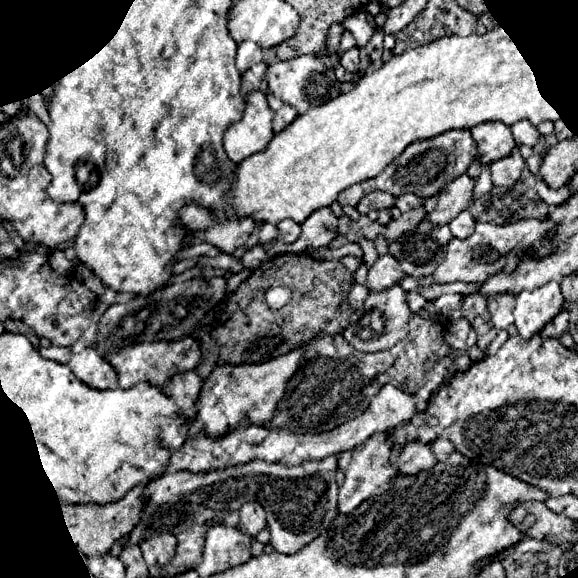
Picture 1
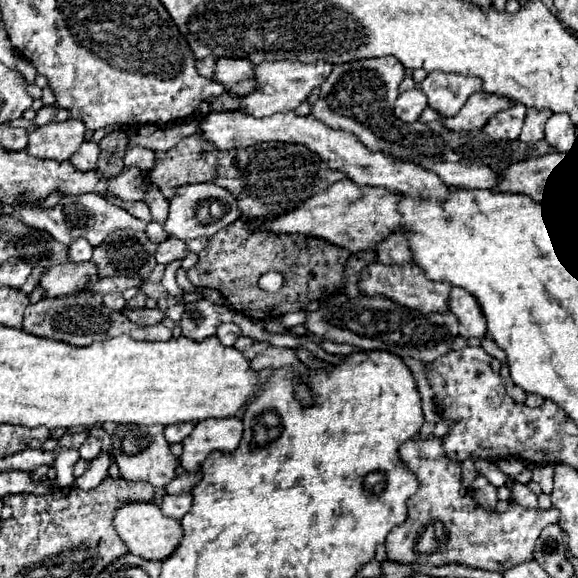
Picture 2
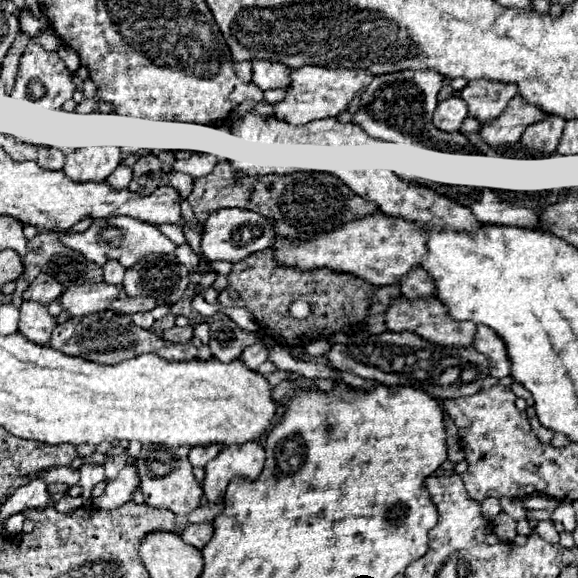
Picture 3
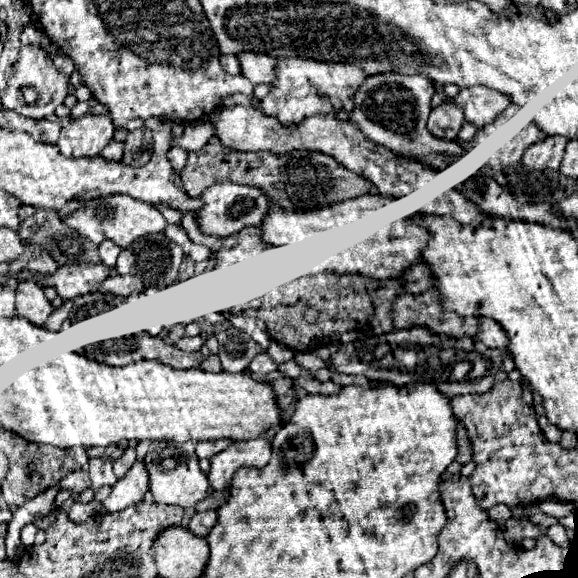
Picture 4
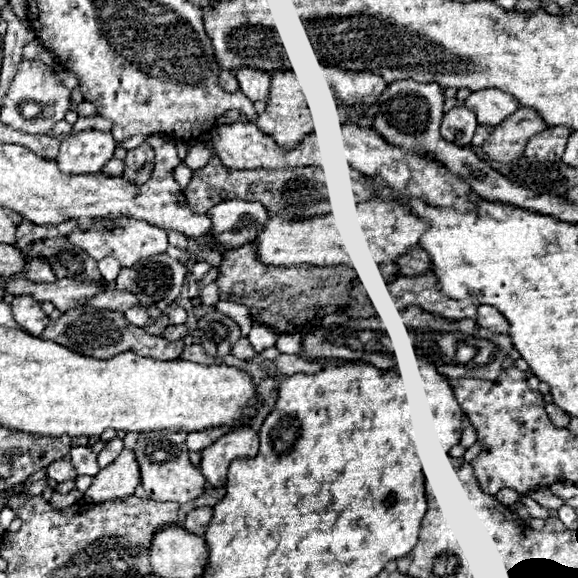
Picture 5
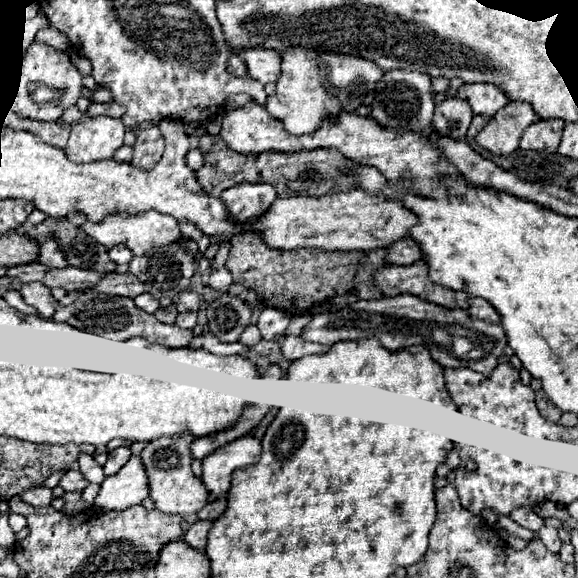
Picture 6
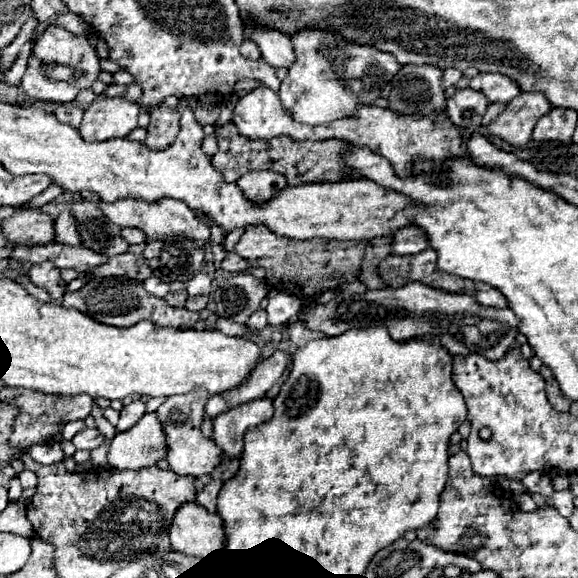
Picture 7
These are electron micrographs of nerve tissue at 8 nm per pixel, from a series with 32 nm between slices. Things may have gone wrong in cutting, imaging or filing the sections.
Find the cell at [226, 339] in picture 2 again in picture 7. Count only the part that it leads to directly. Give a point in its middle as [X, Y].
[259, 320]

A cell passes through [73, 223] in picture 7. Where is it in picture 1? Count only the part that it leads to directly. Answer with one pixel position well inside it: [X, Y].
[506, 171]

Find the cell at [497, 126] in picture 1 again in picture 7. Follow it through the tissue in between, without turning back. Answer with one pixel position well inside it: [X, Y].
[47, 275]

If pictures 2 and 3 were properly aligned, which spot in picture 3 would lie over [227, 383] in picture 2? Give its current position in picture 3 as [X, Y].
[252, 408]

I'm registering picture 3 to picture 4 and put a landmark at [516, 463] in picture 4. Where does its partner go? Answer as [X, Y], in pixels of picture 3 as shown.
[508, 462]

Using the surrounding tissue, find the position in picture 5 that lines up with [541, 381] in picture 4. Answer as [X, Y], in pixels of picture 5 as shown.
[546, 370]

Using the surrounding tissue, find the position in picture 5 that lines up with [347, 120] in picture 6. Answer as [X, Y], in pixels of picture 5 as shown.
[354, 132]

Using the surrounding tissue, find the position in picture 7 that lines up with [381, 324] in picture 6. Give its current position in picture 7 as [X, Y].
[389, 315]

